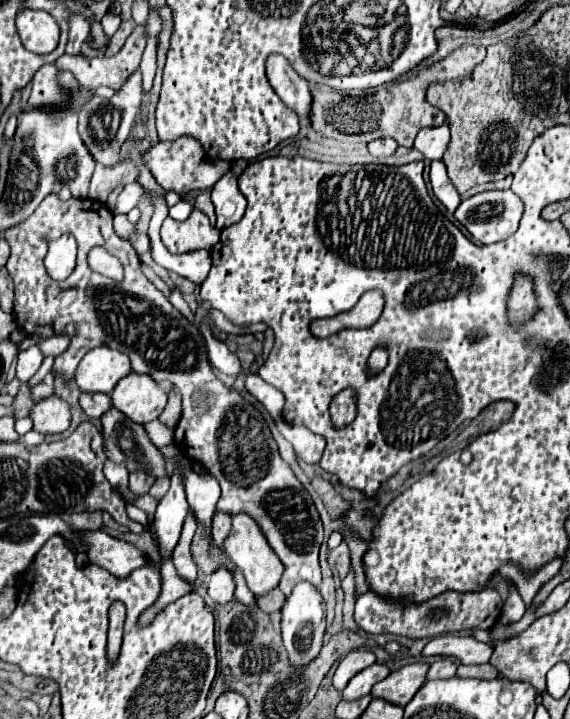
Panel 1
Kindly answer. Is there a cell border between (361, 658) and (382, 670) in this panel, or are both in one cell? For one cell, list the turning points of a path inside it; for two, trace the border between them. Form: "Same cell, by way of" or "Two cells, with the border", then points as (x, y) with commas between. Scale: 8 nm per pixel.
Two cells, with the border (342, 692), (354, 675), (360, 673), (362, 669), (367, 669), (374, 665), (374, 663), (377, 663)

